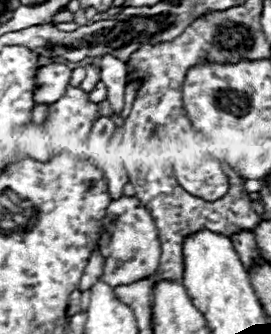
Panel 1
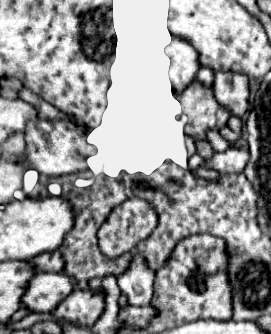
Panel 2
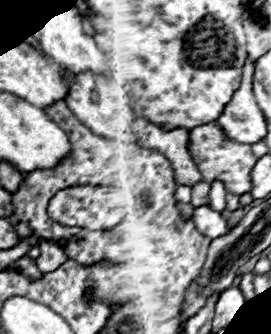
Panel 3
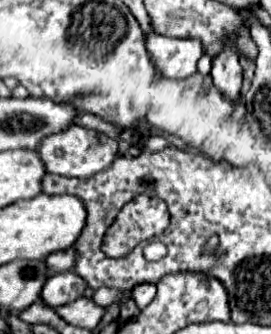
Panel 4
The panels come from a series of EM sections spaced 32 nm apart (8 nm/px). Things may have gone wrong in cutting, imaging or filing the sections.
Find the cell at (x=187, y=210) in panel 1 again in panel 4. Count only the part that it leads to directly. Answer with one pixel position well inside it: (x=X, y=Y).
(x=259, y=257)

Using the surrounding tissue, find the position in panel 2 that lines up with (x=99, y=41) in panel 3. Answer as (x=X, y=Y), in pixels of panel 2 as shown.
(x=22, y=94)

